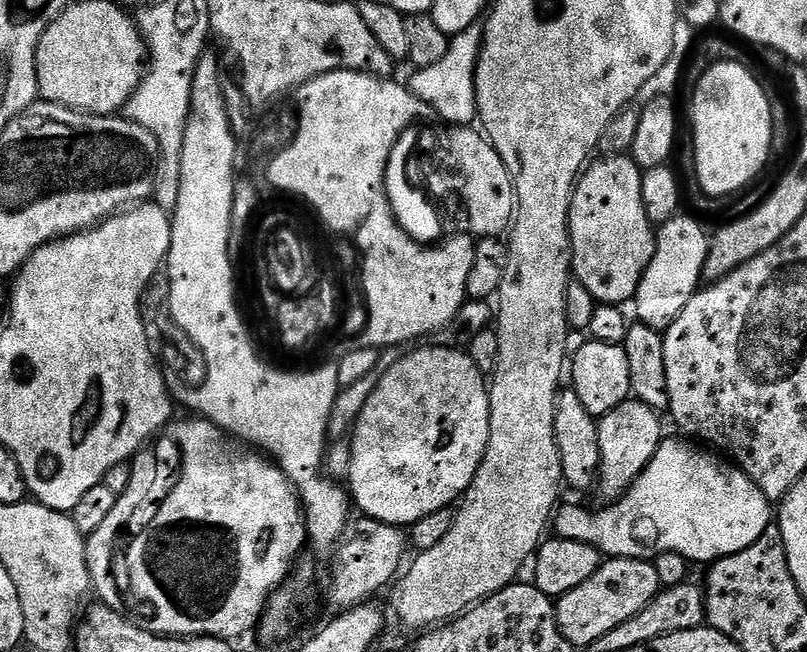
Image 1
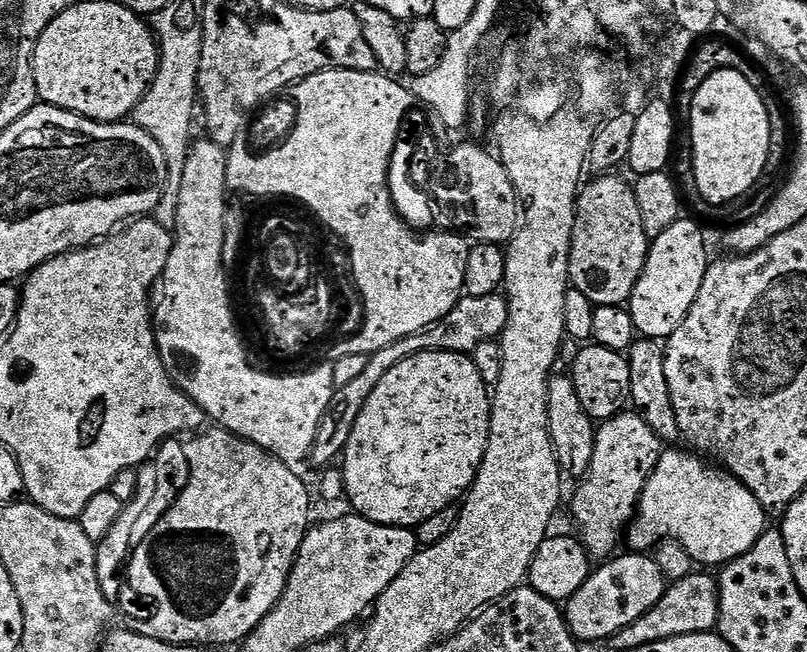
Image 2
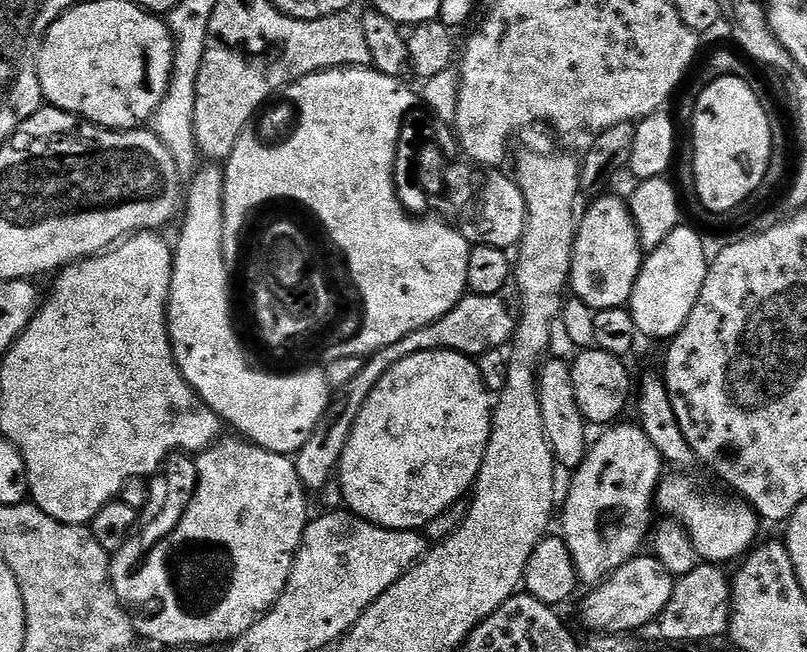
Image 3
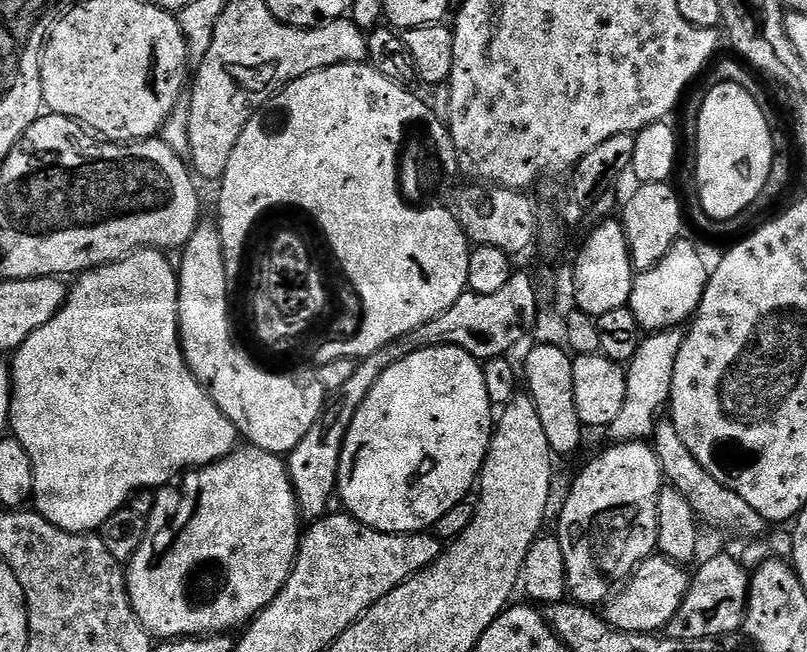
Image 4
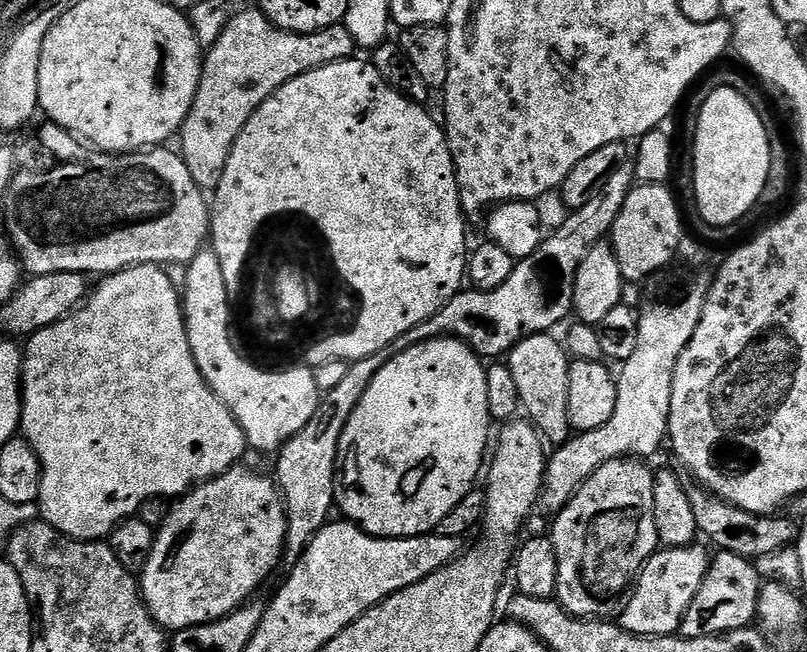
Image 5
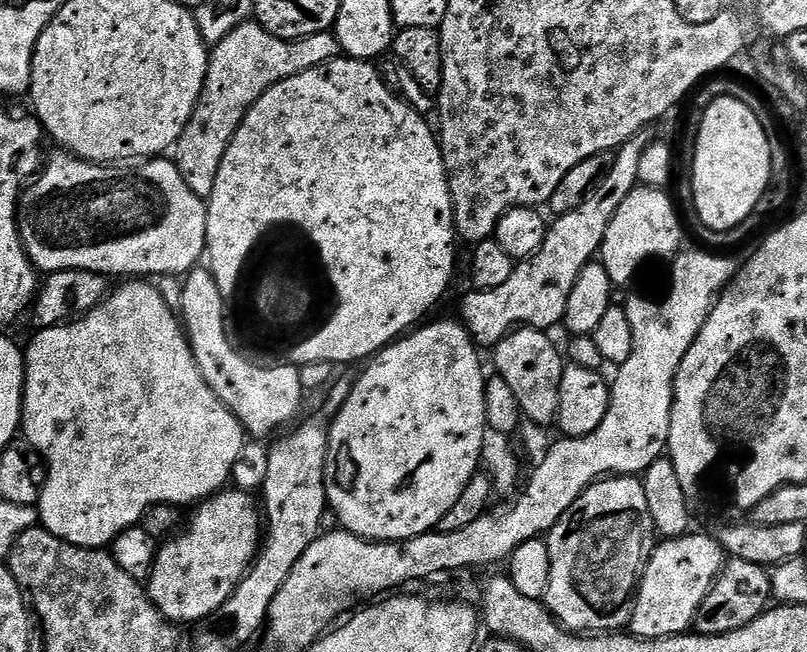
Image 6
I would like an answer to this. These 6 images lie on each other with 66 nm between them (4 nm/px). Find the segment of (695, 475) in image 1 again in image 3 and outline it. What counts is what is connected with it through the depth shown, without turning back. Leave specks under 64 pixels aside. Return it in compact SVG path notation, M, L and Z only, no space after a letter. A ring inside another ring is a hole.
M672 474L676 476L665 475L661 479L660 487L656 490L655 503L658 508L664 511L665 517L676 520L690 534L690 538L694 542L694 550L701 558L701 561L711 562L717 566L723 565L723 560L739 561L757 543L756 531L762 527L762 521L756 515L756 511L748 504L732 500L715 500L712 496L703 496L690 481L687 480L687 475Z

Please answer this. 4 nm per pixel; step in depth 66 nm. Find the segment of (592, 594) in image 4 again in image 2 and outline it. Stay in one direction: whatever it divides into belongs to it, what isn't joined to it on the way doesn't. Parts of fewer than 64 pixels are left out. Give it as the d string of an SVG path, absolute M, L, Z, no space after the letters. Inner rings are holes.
M634 410L620 412L597 427L594 458L572 500L572 516L580 527L578 539L589 557L608 558L617 551L616 543L621 543L640 506L640 495L660 461L661 451L662 442Z

